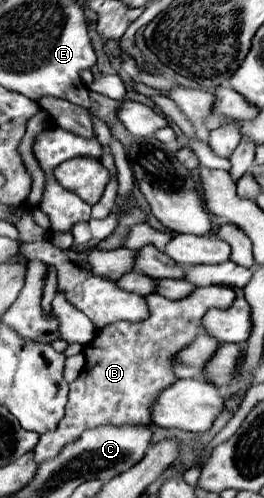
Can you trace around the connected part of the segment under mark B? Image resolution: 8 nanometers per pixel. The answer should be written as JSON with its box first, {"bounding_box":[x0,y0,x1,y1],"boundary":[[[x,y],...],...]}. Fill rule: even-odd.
{"bounding_box":[34,285,234,463],"boundary":[[[212,285],[198,287],[190,297],[172,301],[158,293],[146,297],[150,307],[150,317],[140,323],[120,321],[98,329],[96,337],[88,347],[84,347],[86,365],[76,381],[70,383],[70,399],[66,403],[66,415],[60,419],[56,431],[40,435],[34,449],[36,463],[52,459],[60,449],[78,439],[86,429],[98,425],[150,425],[150,409],[158,393],[170,387],[176,379],[174,361],[178,351],[188,347],[198,333],[204,333],[202,317],[208,309],[226,309],[234,301],[234,291],[230,287]]]}

